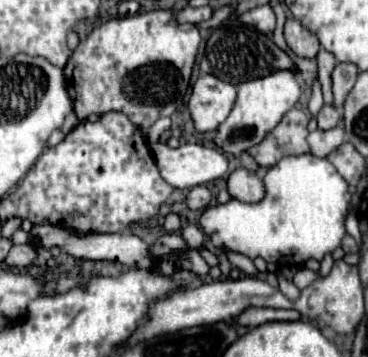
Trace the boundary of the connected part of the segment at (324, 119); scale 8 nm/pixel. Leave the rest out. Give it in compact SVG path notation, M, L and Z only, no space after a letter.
M324 106L318 114L318 128L320 130L332 130L338 124L340 112L334 106Z

